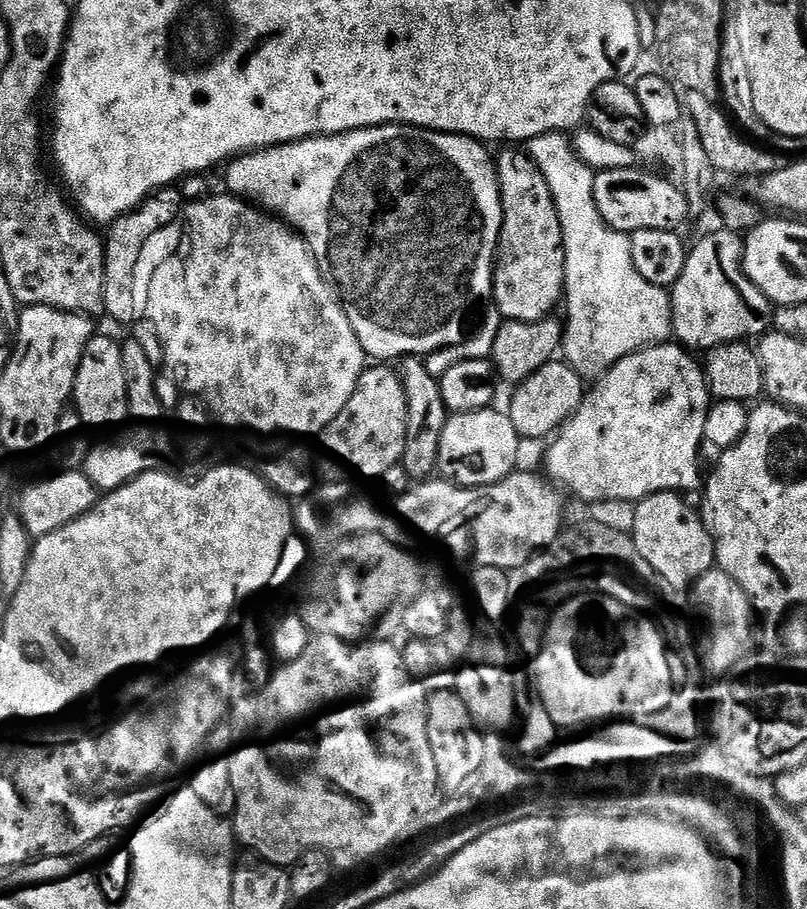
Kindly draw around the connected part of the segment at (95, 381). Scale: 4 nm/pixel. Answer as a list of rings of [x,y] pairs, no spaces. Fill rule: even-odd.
[[[97,334],[86,346],[80,365],[76,371],[76,381],[72,391],[74,411],[89,429],[108,428],[129,419],[128,399],[126,398],[126,374],[122,370],[121,341]]]

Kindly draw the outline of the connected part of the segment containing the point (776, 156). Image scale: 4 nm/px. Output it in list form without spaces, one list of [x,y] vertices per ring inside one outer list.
[[[688,92],[683,97],[682,104],[686,109],[687,115],[688,112],[692,115],[692,124],[698,132],[702,140],[703,149],[706,150],[707,157],[710,158],[710,162],[717,173],[724,175],[725,172],[728,176],[747,178],[750,176],[769,176],[778,170],[786,170],[788,168],[790,160],[785,153],[769,150],[767,147],[764,149],[764,146],[741,135],[734,127],[733,121],[726,115],[725,109],[717,101],[705,98],[697,92]]]

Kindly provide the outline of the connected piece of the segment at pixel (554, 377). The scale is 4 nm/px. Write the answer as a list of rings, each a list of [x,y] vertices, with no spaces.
[[[553,362],[542,366],[537,372],[530,374],[530,378],[515,385],[513,392],[516,393],[513,394],[512,401],[506,405],[506,411],[510,422],[514,422],[514,430],[525,441],[547,441],[579,410],[581,402],[584,401],[585,391],[585,381],[568,363]]]

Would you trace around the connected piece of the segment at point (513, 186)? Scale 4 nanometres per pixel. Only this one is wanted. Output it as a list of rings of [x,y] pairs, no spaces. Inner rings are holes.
[[[508,146],[501,156],[495,157],[496,173],[500,183],[502,198],[502,230],[500,246],[496,253],[496,266],[492,274],[492,300],[494,308],[501,312],[504,320],[518,322],[538,322],[547,320],[553,315],[556,307],[561,307],[564,300],[564,239],[562,238],[562,222],[558,222],[558,210],[554,206],[554,198],[550,194],[550,186],[546,186],[546,178],[542,178],[542,170],[534,166],[527,151],[516,146]]]

